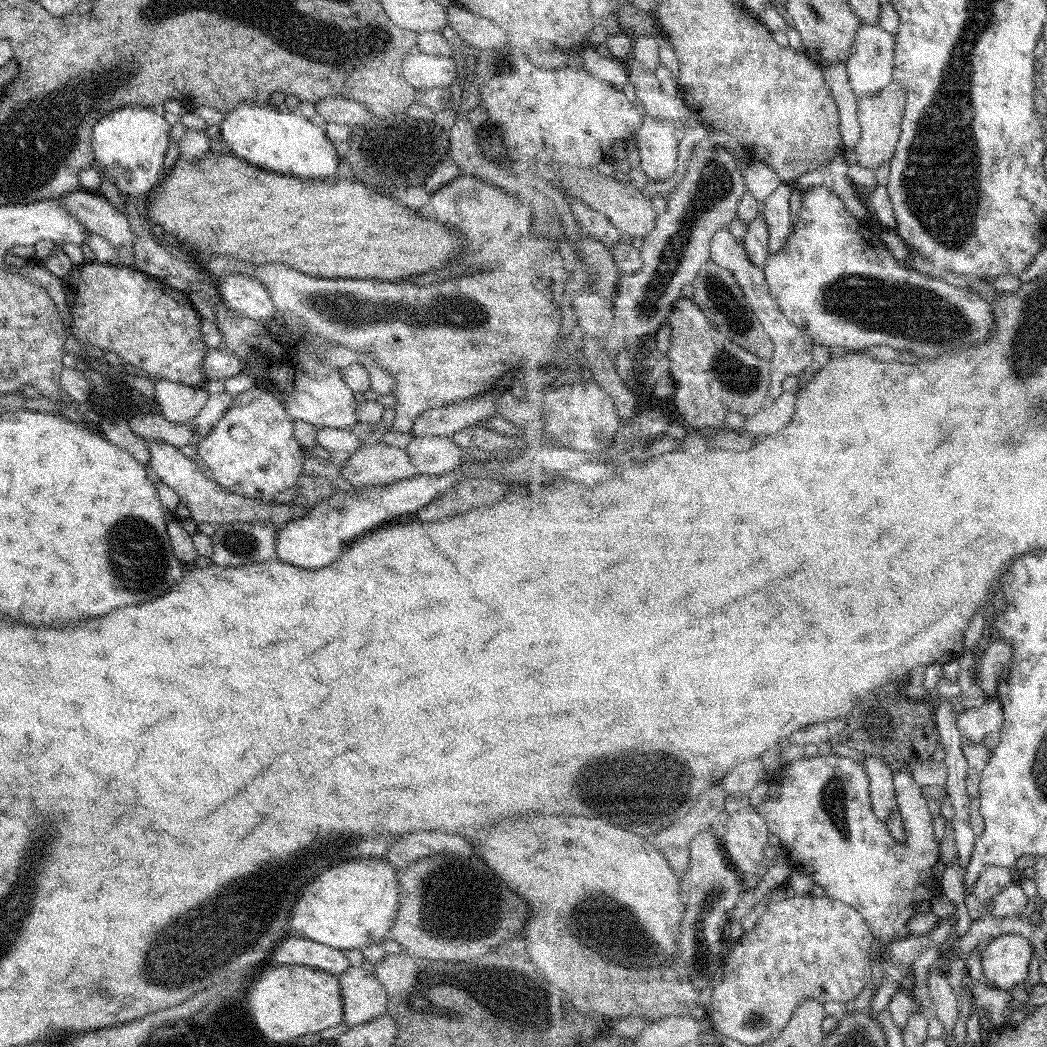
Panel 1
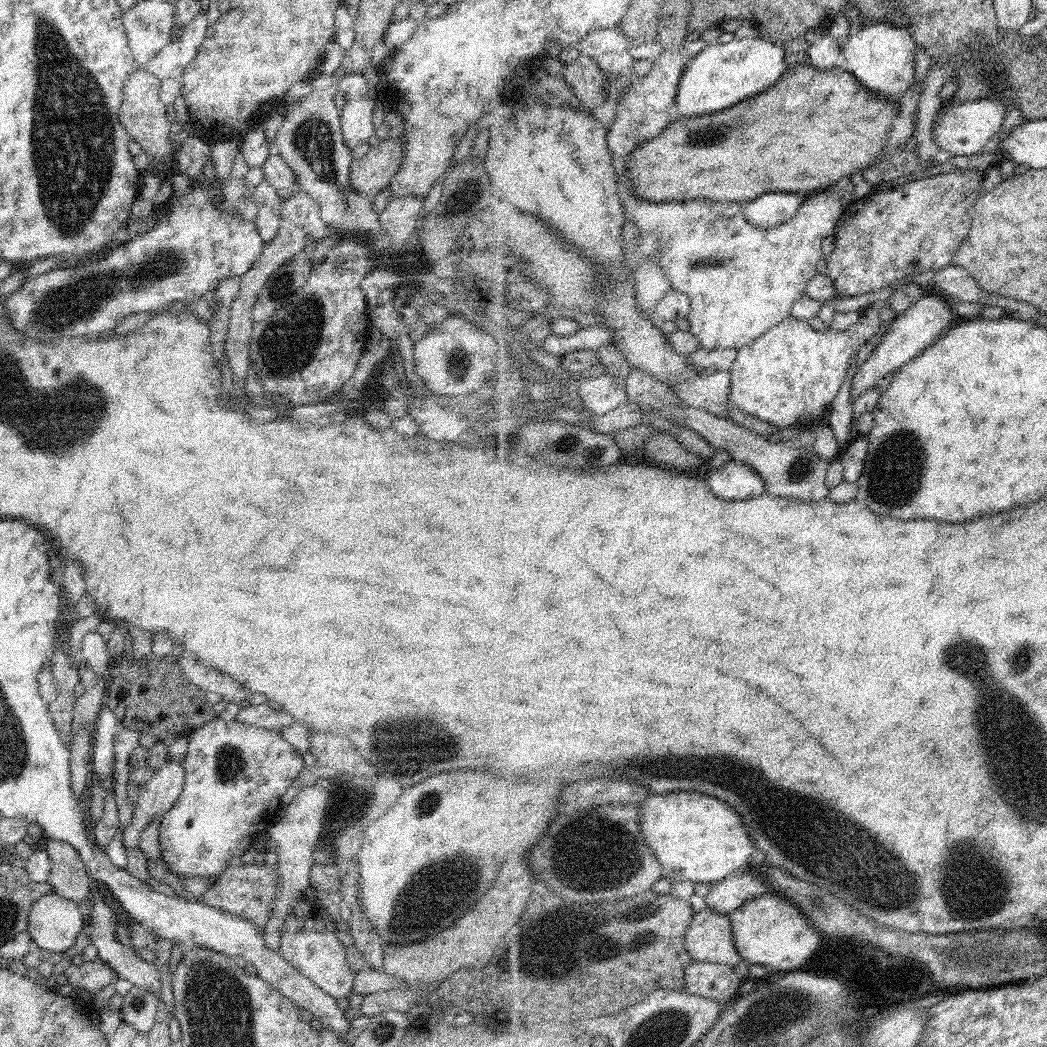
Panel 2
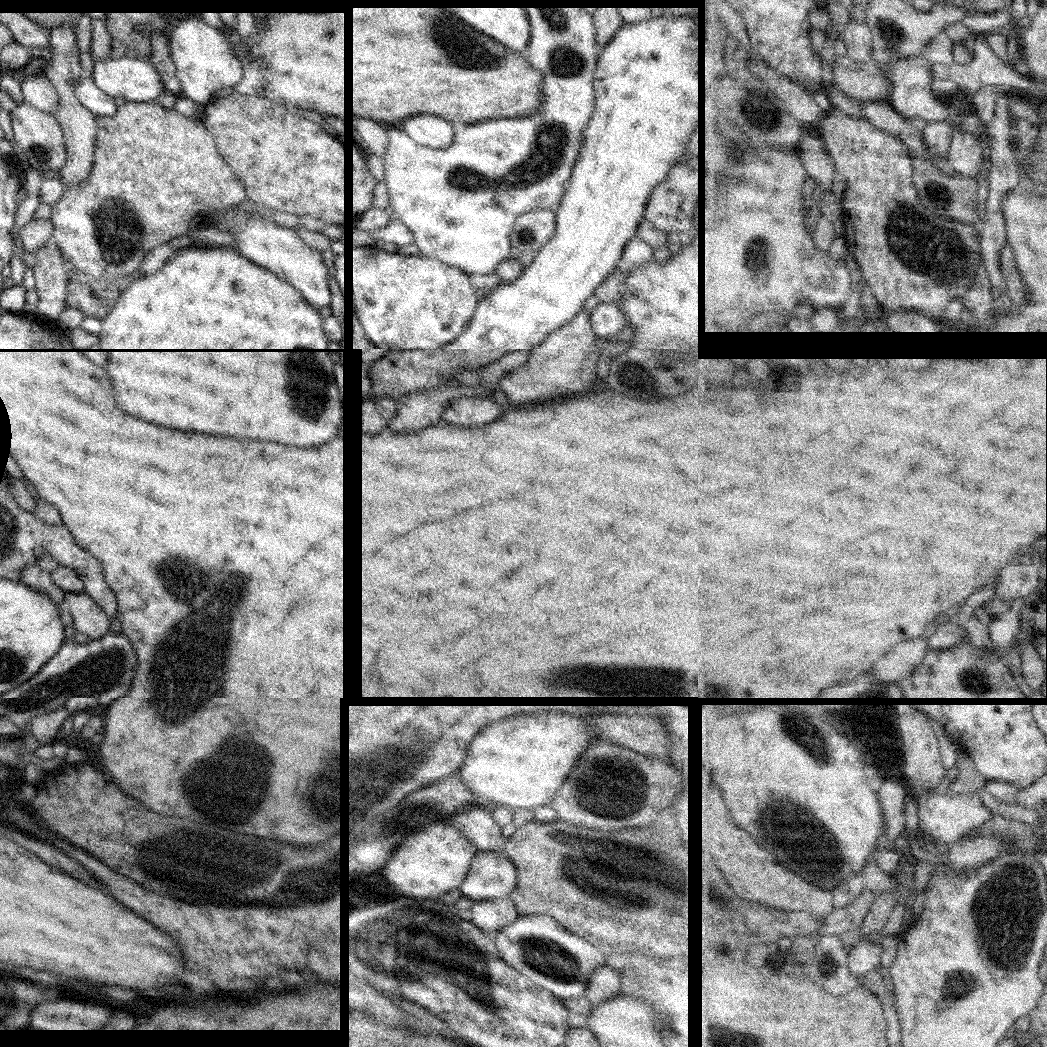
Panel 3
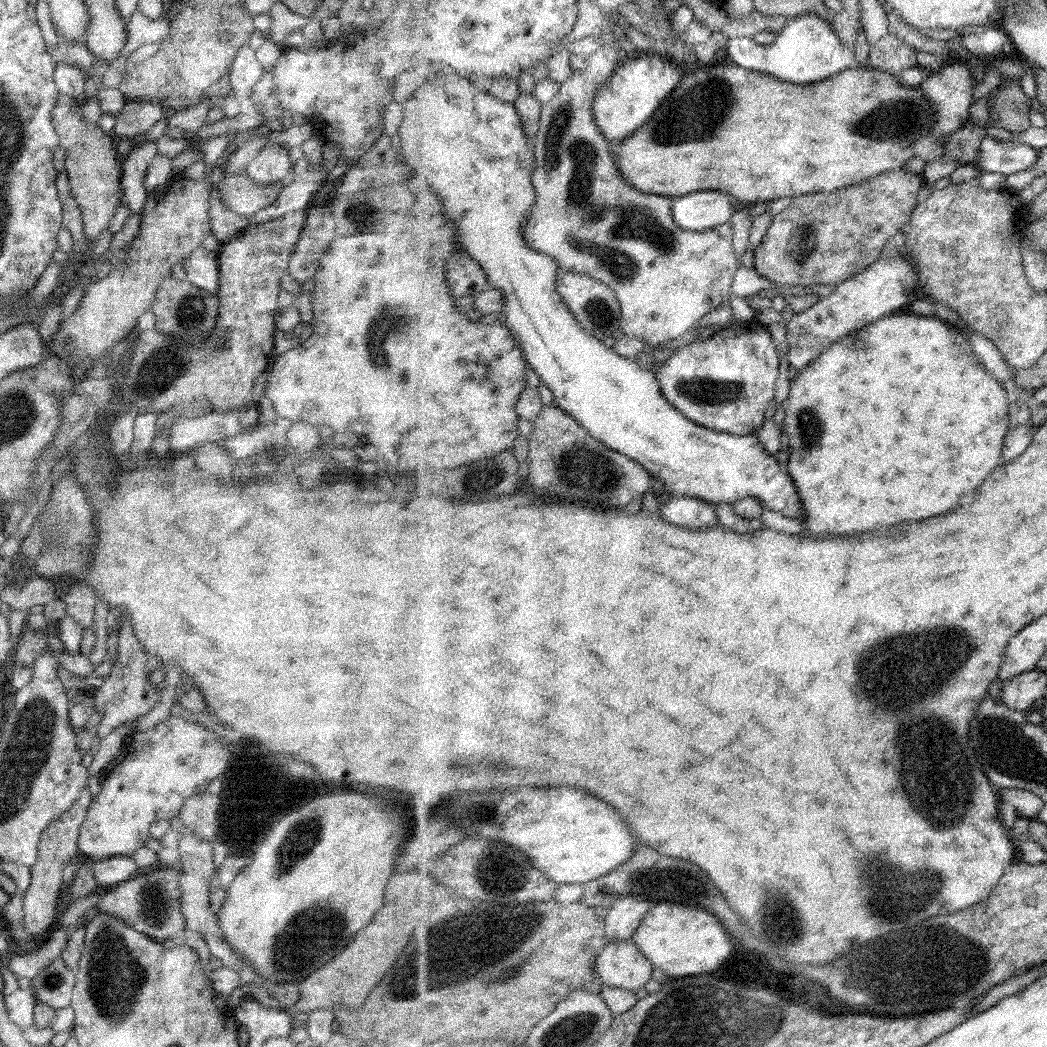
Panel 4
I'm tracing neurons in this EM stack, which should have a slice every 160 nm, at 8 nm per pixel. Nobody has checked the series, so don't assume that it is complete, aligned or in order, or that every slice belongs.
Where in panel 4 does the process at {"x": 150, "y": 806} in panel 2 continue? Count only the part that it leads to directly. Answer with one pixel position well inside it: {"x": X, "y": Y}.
{"x": 56, "y": 845}

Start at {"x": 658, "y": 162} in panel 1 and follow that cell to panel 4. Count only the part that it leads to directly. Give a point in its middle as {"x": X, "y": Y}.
{"x": 272, "y": 162}

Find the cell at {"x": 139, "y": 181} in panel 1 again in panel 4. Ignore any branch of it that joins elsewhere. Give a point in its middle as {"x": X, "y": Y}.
{"x": 808, "y": 51}

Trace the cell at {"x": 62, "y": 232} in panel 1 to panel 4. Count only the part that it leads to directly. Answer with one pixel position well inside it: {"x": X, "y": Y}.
{"x": 1008, "y": 158}

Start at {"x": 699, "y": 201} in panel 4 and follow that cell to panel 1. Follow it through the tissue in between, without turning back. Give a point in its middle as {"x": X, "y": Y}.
{"x": 244, "y": 295}

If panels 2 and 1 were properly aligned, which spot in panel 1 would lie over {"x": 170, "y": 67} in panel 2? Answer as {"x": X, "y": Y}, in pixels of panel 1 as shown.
{"x": 844, "y": 105}

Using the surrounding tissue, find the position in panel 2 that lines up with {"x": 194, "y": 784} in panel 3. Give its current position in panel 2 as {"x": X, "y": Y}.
{"x": 1009, "y": 878}

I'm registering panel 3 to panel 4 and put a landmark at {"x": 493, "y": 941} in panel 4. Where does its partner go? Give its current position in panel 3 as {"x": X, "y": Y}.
{"x": 619, "y": 864}

